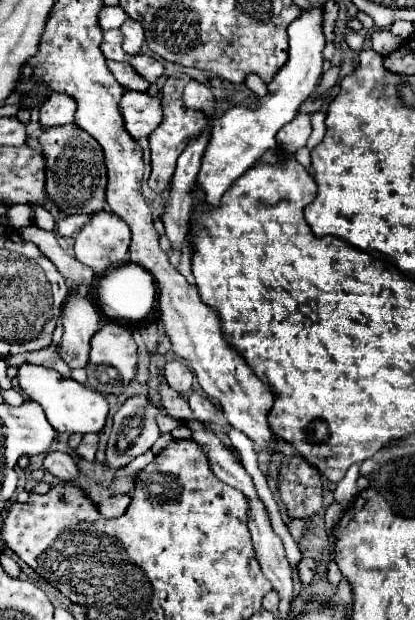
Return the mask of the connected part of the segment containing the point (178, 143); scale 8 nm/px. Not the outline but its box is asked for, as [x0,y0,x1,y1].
[148,73,208,193]

